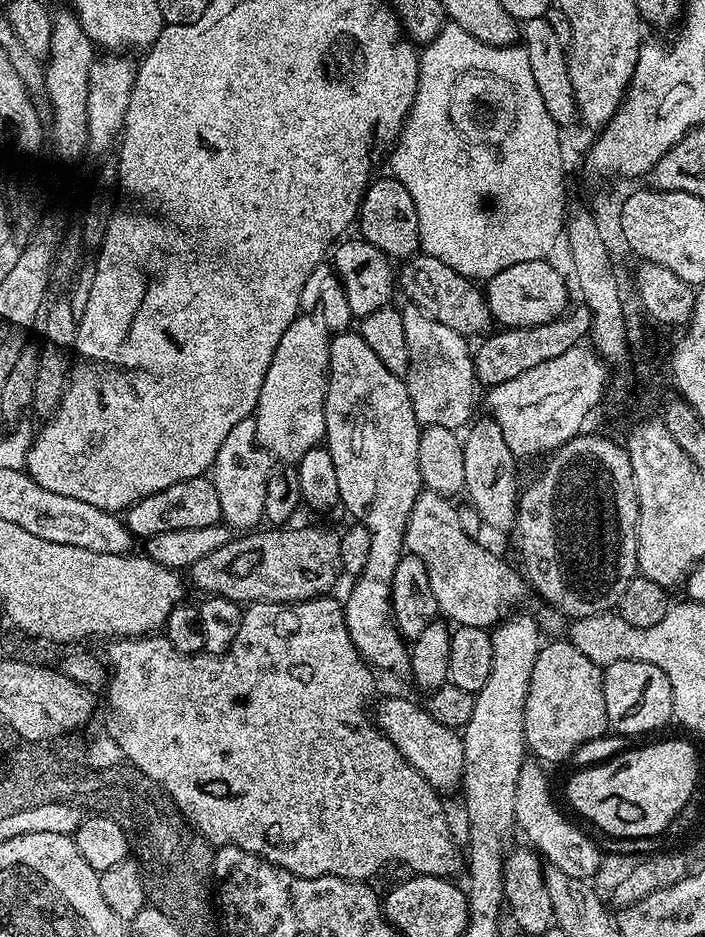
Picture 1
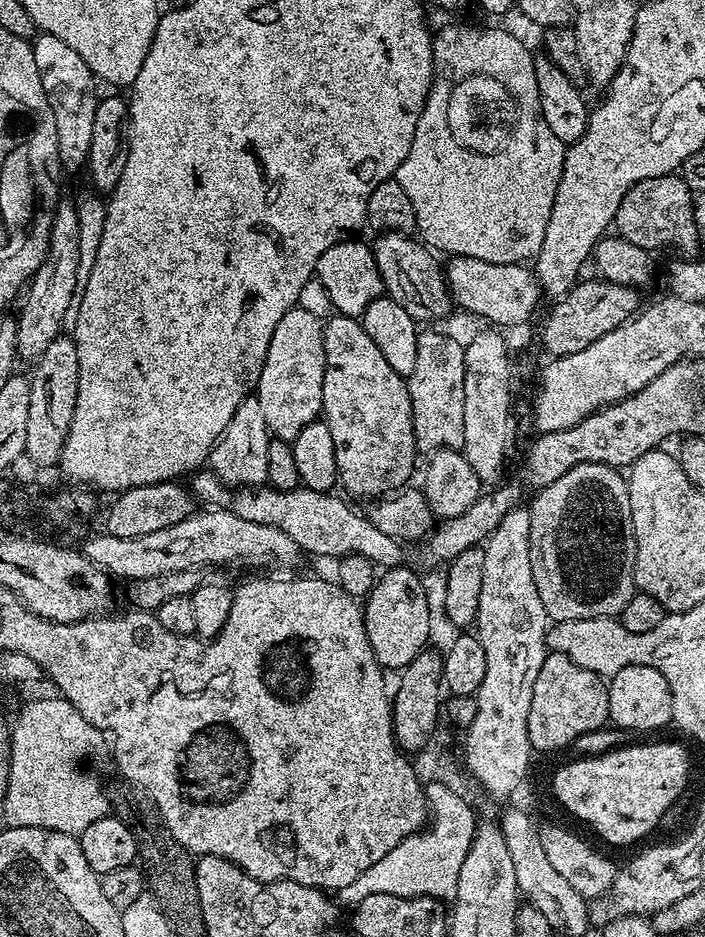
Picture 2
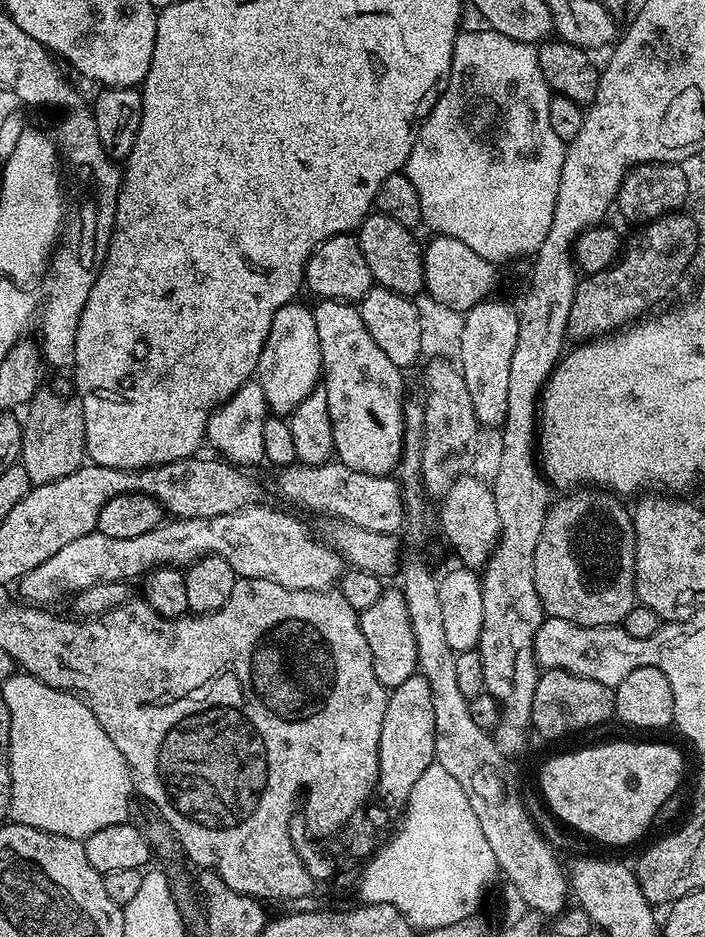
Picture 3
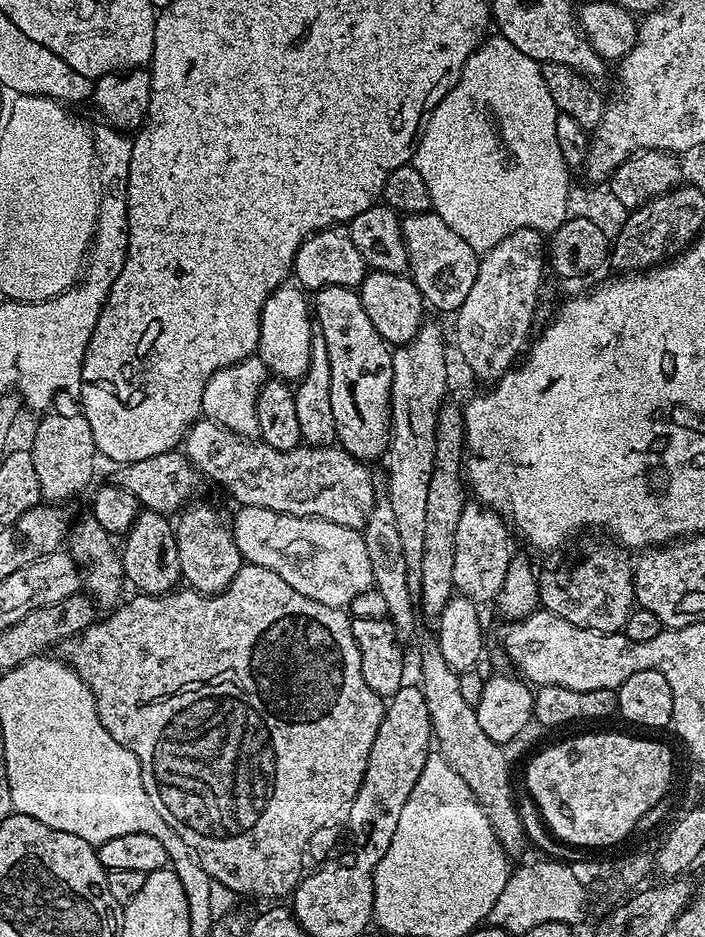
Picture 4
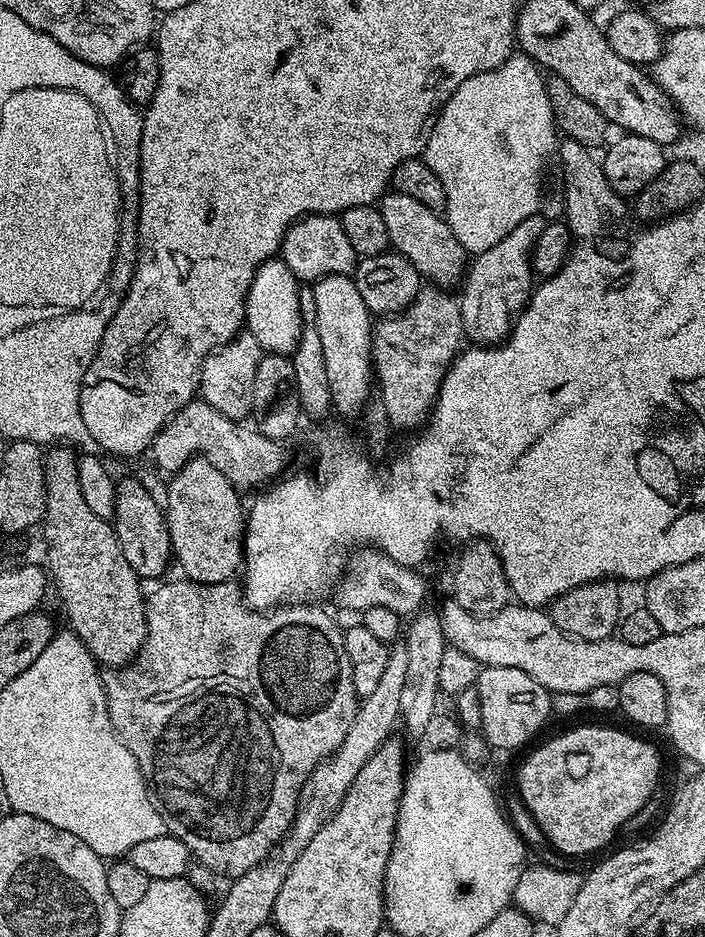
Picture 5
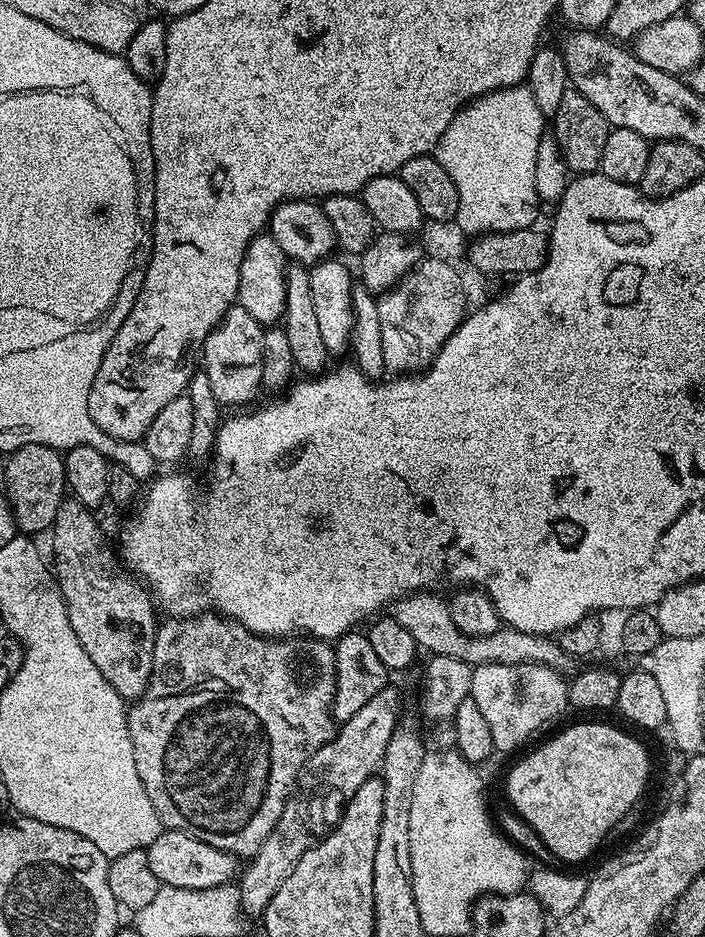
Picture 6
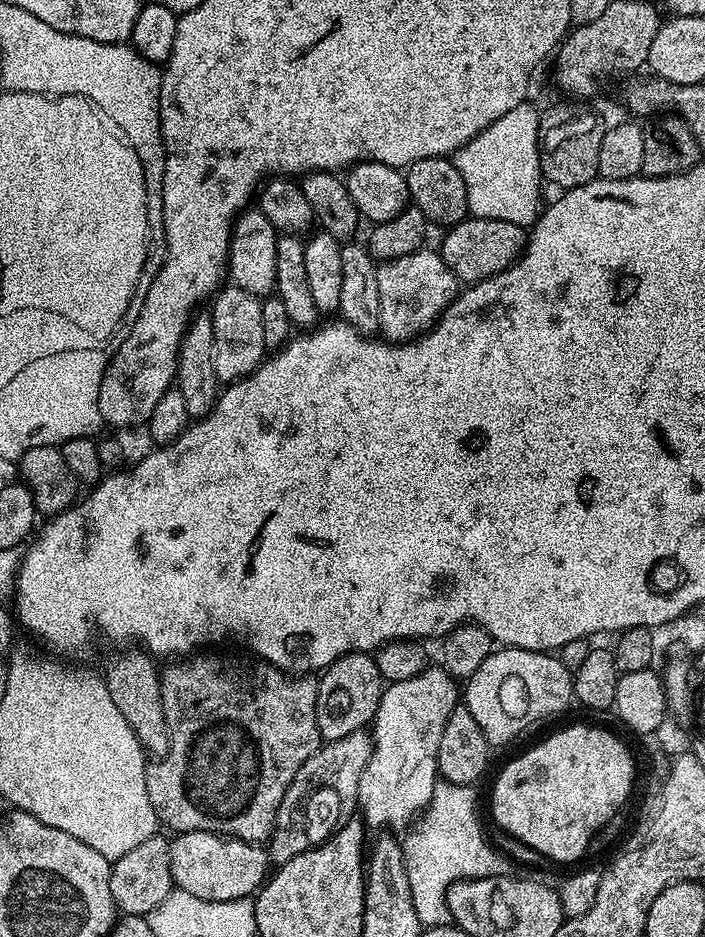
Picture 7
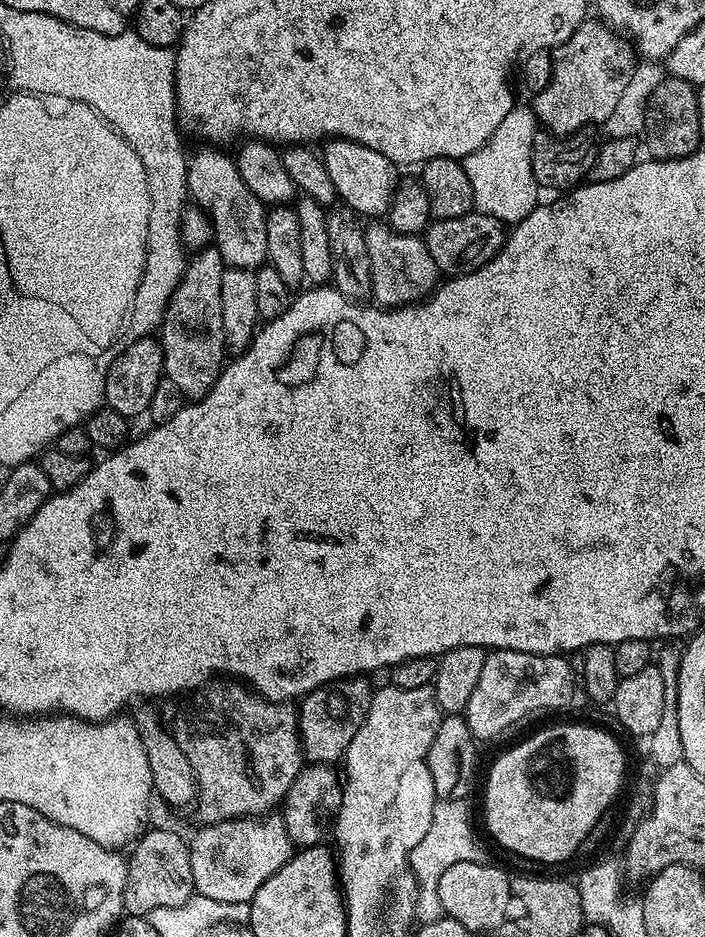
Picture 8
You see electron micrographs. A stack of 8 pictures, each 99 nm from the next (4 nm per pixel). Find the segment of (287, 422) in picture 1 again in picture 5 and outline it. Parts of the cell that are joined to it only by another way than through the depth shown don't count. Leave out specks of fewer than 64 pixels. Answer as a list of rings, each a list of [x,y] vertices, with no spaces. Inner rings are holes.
[[[282,258],[267,260],[254,274],[254,282],[250,282],[250,290],[244,307],[246,330],[258,338],[261,349],[265,353],[273,352],[283,356],[291,356],[298,346],[298,338],[302,338],[302,314],[300,313],[301,281],[286,266]]]

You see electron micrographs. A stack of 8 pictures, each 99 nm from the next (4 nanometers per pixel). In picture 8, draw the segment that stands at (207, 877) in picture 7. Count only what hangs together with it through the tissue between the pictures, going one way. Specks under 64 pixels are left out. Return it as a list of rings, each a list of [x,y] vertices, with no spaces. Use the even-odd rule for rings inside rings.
[[[268,814],[263,818],[245,818],[242,820],[223,820],[217,824],[204,824],[190,840],[190,870],[194,873],[194,889],[206,898],[215,898],[218,902],[249,902],[252,896],[294,855],[294,845],[288,837],[284,817],[280,814]]]

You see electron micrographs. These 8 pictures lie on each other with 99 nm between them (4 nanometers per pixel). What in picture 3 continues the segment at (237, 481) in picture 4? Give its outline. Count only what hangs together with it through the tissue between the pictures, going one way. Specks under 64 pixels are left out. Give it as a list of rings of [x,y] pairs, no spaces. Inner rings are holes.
[[[331,460],[318,466],[295,463],[288,465],[277,473],[276,484],[281,494],[288,500],[316,512],[328,513],[344,520],[351,527],[365,528],[368,531],[391,533],[398,522],[404,520],[404,493],[399,479],[392,476],[375,476],[362,474],[361,471],[350,470],[344,463]]]

